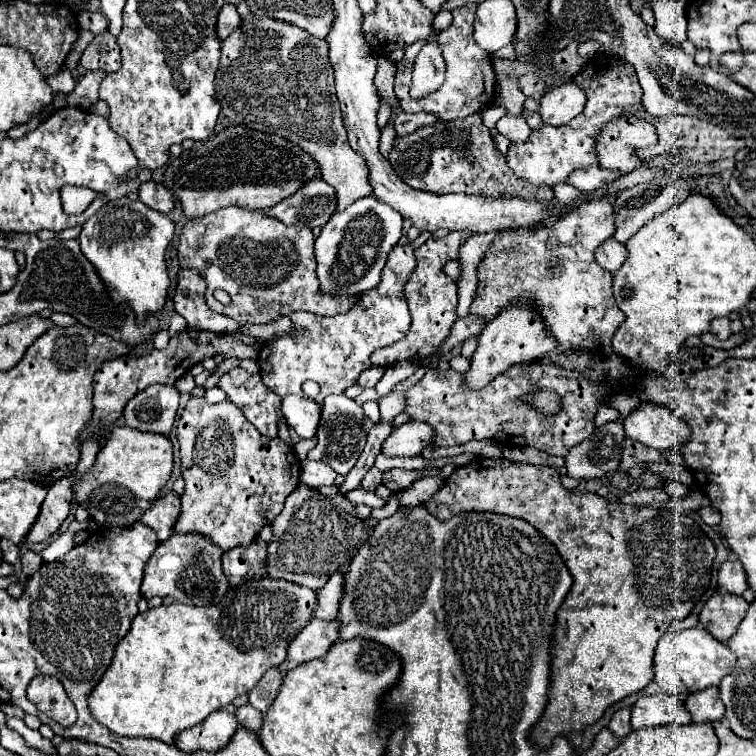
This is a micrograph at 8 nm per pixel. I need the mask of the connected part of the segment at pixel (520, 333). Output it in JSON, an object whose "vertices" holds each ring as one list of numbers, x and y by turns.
{"vertices":[[515,305,513,309,505,309,497,319,493,319,483,333,479,335,477,349,471,357,471,367,467,369,463,383,469,391,479,391,487,387,497,375,505,373,509,367,525,361,533,361,537,357,543,357,545,353,555,349,555,339,547,335,547,329,539,315,529,309,527,305]]}

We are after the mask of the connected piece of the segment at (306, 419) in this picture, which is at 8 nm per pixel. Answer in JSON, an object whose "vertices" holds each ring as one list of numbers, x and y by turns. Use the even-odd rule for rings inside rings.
{"vertices":[[283,397,281,401,281,411,287,421,287,425,305,439,313,439,317,433,319,417,321,417,321,407,307,399,307,397]]}

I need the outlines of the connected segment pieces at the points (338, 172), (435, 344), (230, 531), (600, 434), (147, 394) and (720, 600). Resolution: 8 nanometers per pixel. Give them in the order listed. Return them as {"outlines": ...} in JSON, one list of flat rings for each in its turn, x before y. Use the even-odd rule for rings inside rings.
{"outlines":[[[245,1,236,9,243,23,223,41,221,65,215,79,217,99,225,119,233,125,249,125,263,133,279,133,279,137,303,145,319,163,321,177,335,187,339,201,337,211,349,207,359,197,369,197,367,165,351,149,343,129,327,43,291,23,255,17]],[[449,233,445,239,427,239,419,249,415,249,417,267,411,273,407,285,405,285,405,301,411,313,411,329,409,333,383,349,377,349,371,355,371,363,379,367,389,367,399,361,421,361,427,355,433,355,441,343,447,339,451,325,455,323,455,307,457,307,457,285,451,277,443,273,443,265,451,259,457,259,459,247,467,241,471,233]],[[191,397,177,425,177,439,181,449,181,475,185,479,185,489,181,495,181,513,173,533,199,533,223,553,255,541,259,531,265,525,271,525,271,521,281,513,285,497,299,485,301,463,293,447,279,437,263,437,231,401,209,405,203,397]],[[621,421,597,427,591,437,569,449,565,455,567,475,571,479,597,479,615,471,621,461,625,431]],[[151,385,125,405,123,419,139,431,169,435,179,407,179,395,175,385]],[[715,593,701,609,699,621,715,639,727,643,735,633,737,625,743,621,747,609,749,603,745,601,745,597,731,593]]]}

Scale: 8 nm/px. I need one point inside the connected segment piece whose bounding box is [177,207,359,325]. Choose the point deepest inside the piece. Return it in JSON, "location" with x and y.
{"location":[268,269]}

